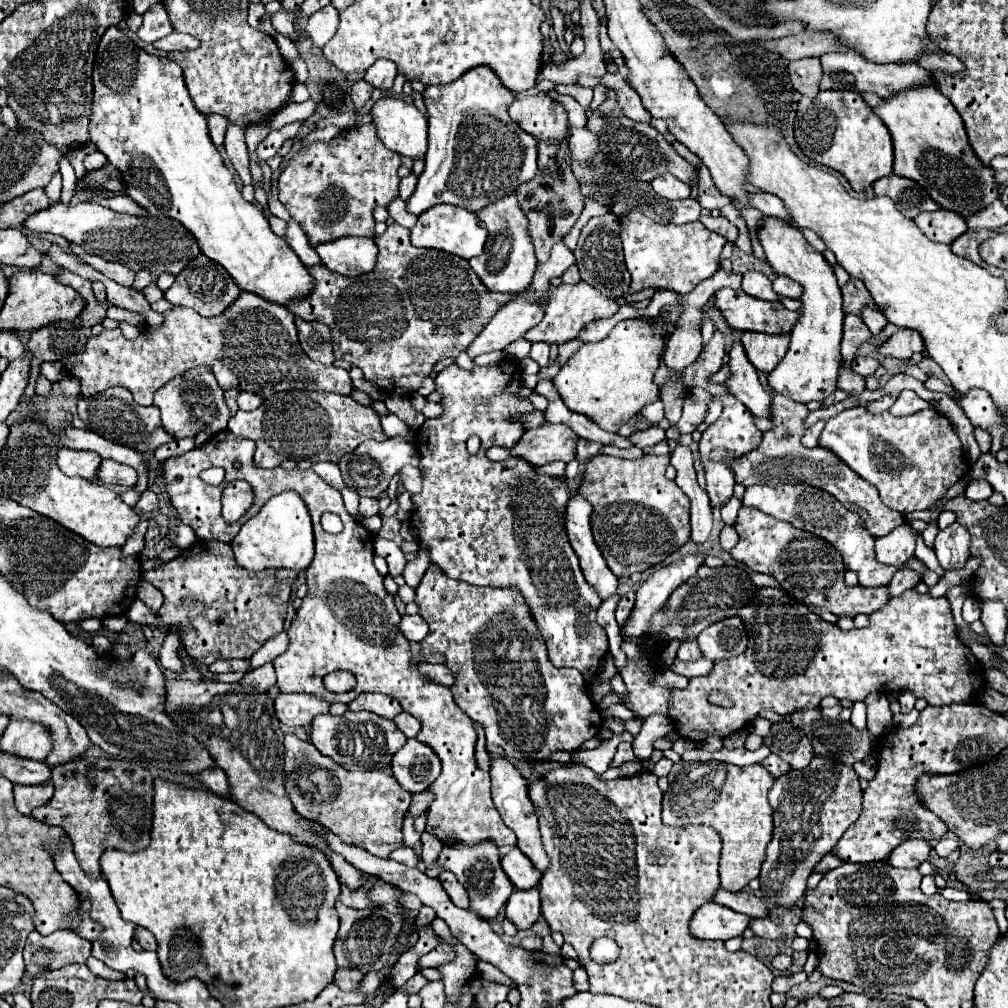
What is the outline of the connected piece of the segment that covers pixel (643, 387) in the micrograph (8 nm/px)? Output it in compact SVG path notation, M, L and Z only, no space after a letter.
M644 316L624 320L608 338L584 344L576 354L572 354L556 374L554 388L570 410L588 416L602 430L618 432L618 428L646 404L658 400L660 388L654 384L654 372L660 366L666 336L668 332L662 318L658 318L658 322Z

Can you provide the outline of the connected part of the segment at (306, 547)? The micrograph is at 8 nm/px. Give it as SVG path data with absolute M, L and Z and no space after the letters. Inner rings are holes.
M282 492L270 498L262 510L250 518L240 532L230 542L238 566L246 570L266 570L266 568L288 568L306 570L314 558L314 536L312 522L306 504L296 492Z

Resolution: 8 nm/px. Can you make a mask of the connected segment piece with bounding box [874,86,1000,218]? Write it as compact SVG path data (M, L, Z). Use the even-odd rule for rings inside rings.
M918 86L910 92L900 92L894 98L886 98L886 104L874 108L874 112L882 118L886 128L890 130L892 144L894 144L894 174L902 178L910 178L918 182L930 198L944 210L956 212L962 218L974 216L982 208L990 206L1000 194L998 194L998 184L994 182L994 170L990 166L984 166L980 158L974 154L970 148L962 118L958 116L956 108L938 92L934 86Z

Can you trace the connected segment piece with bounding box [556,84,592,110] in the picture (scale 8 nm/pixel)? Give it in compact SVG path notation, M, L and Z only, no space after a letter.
M572 84L572 86L558 86L556 90L562 90L562 94L570 94L576 102L580 102L584 106L584 110L588 110L590 102L592 102L592 90L590 88L582 88L578 84Z

